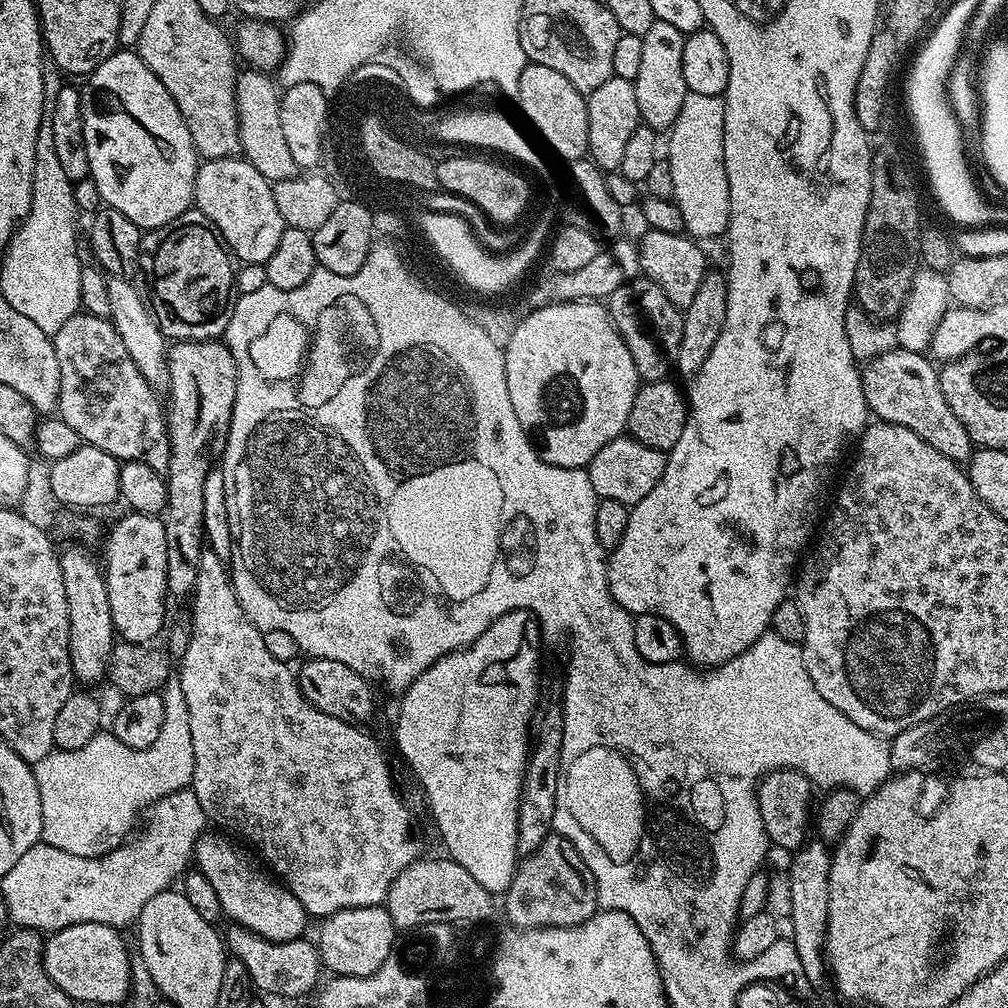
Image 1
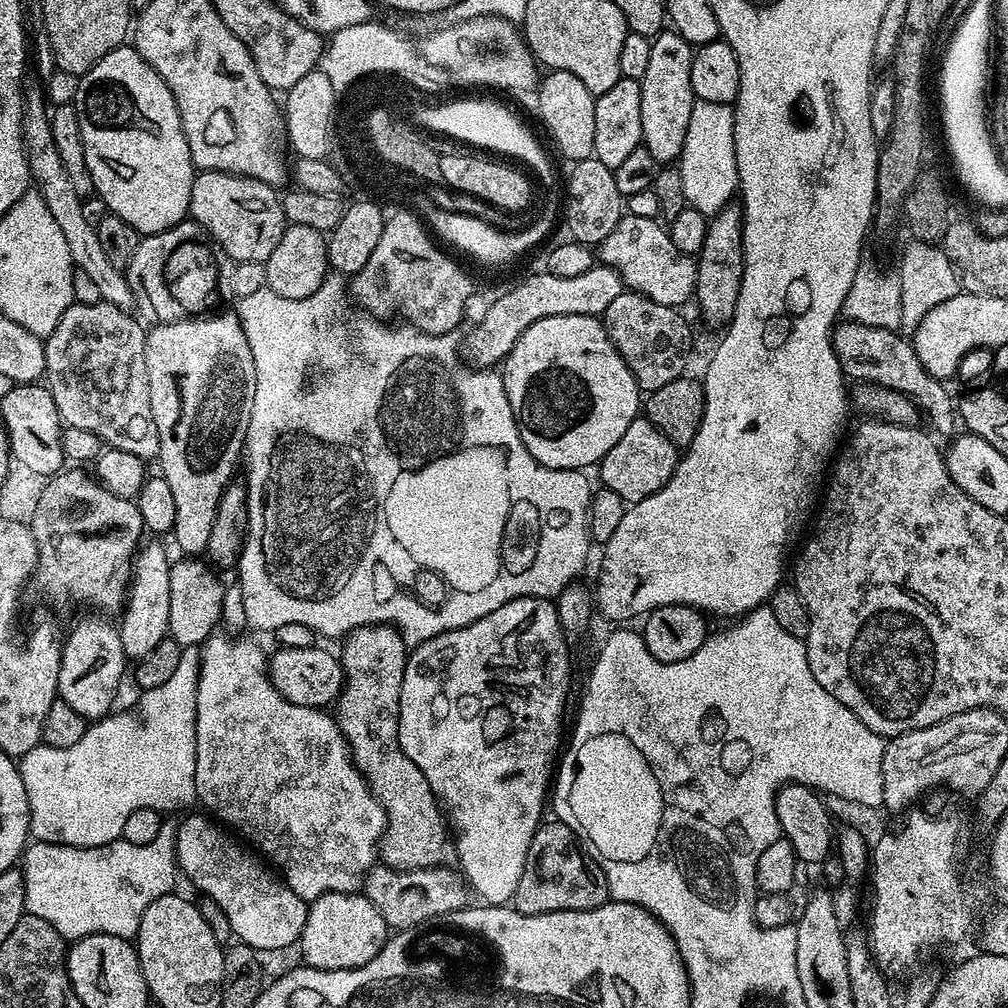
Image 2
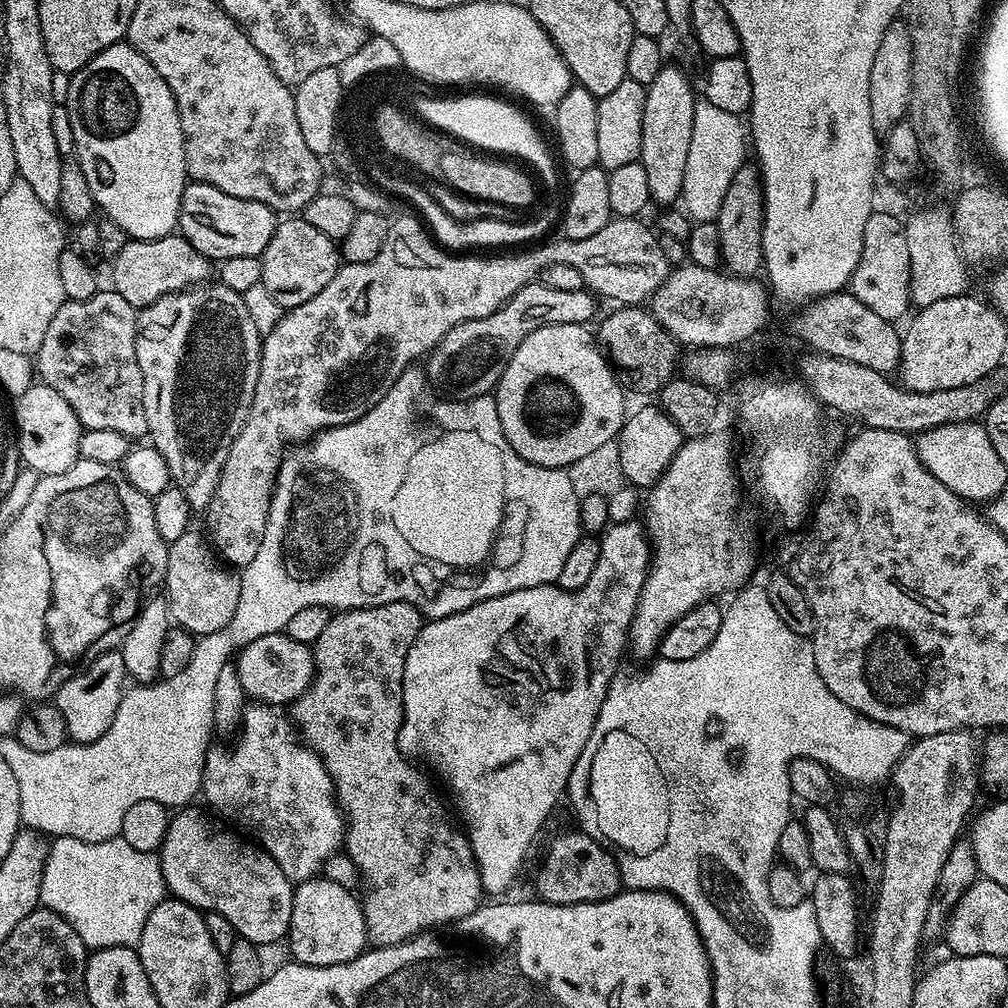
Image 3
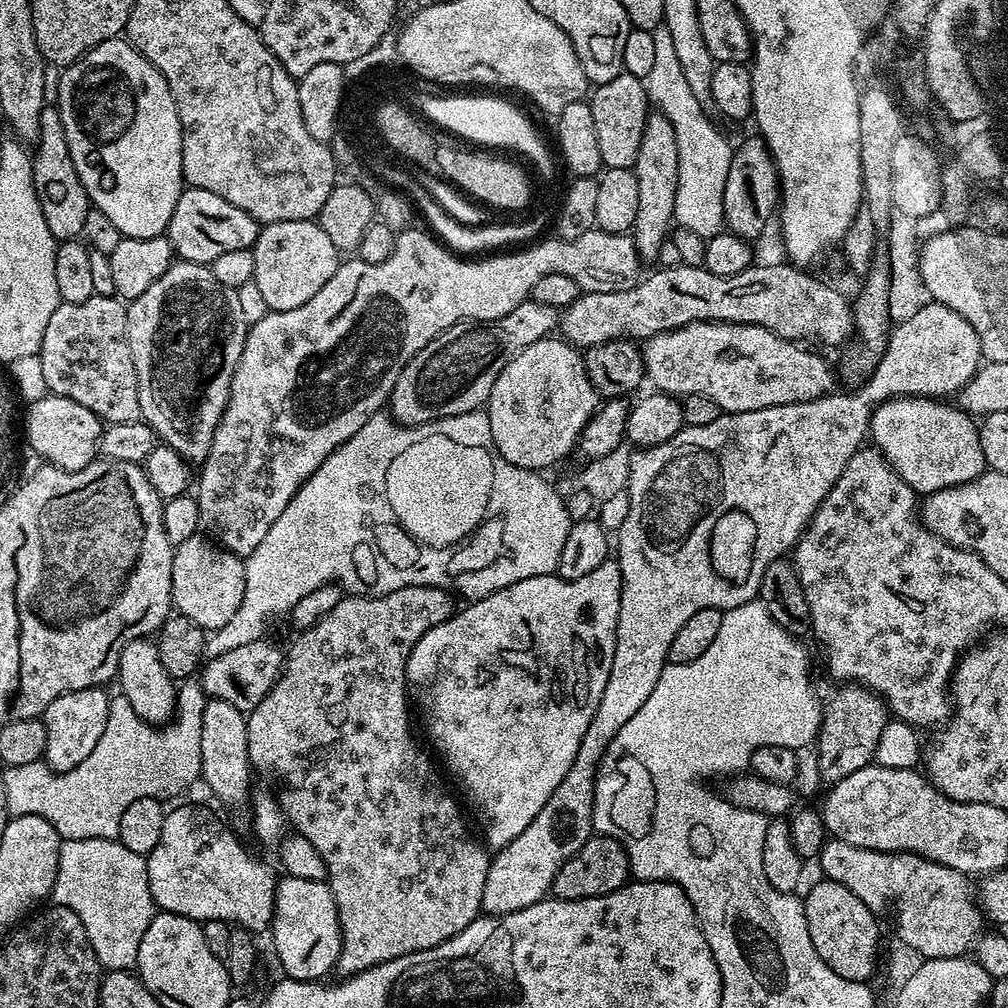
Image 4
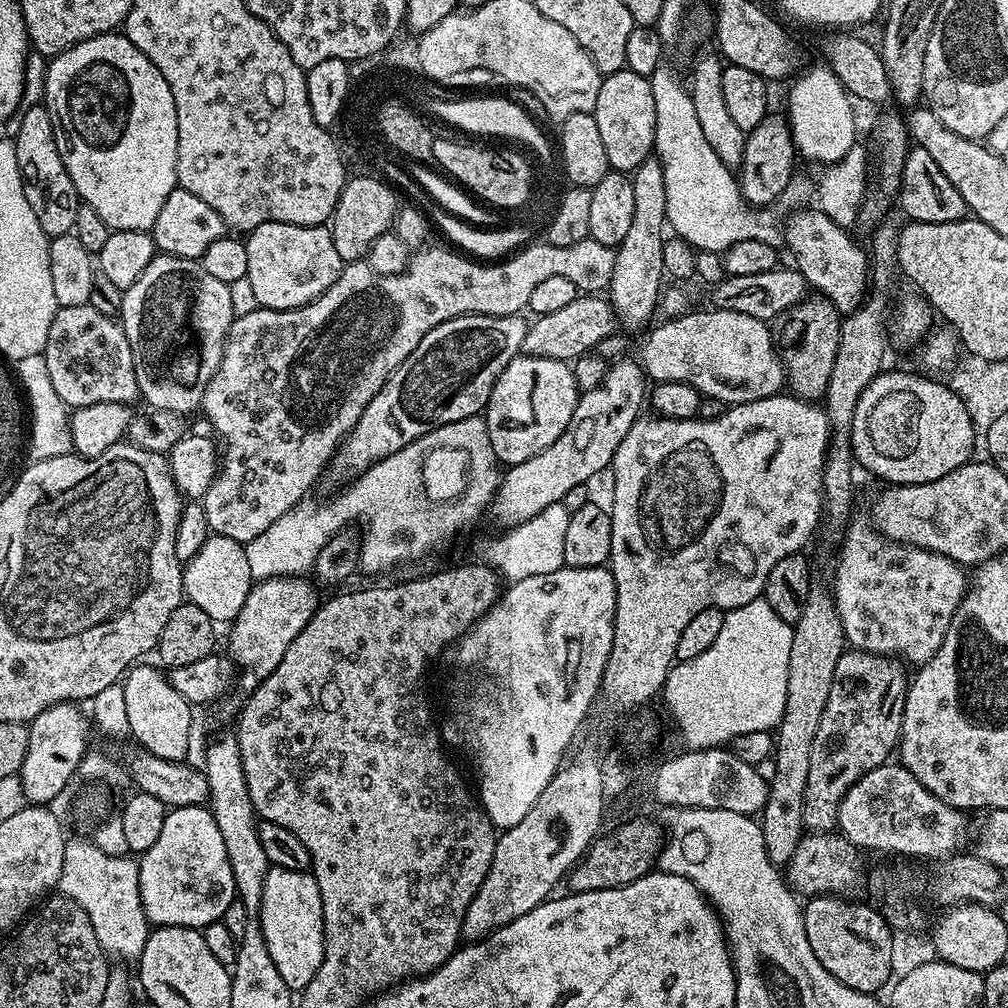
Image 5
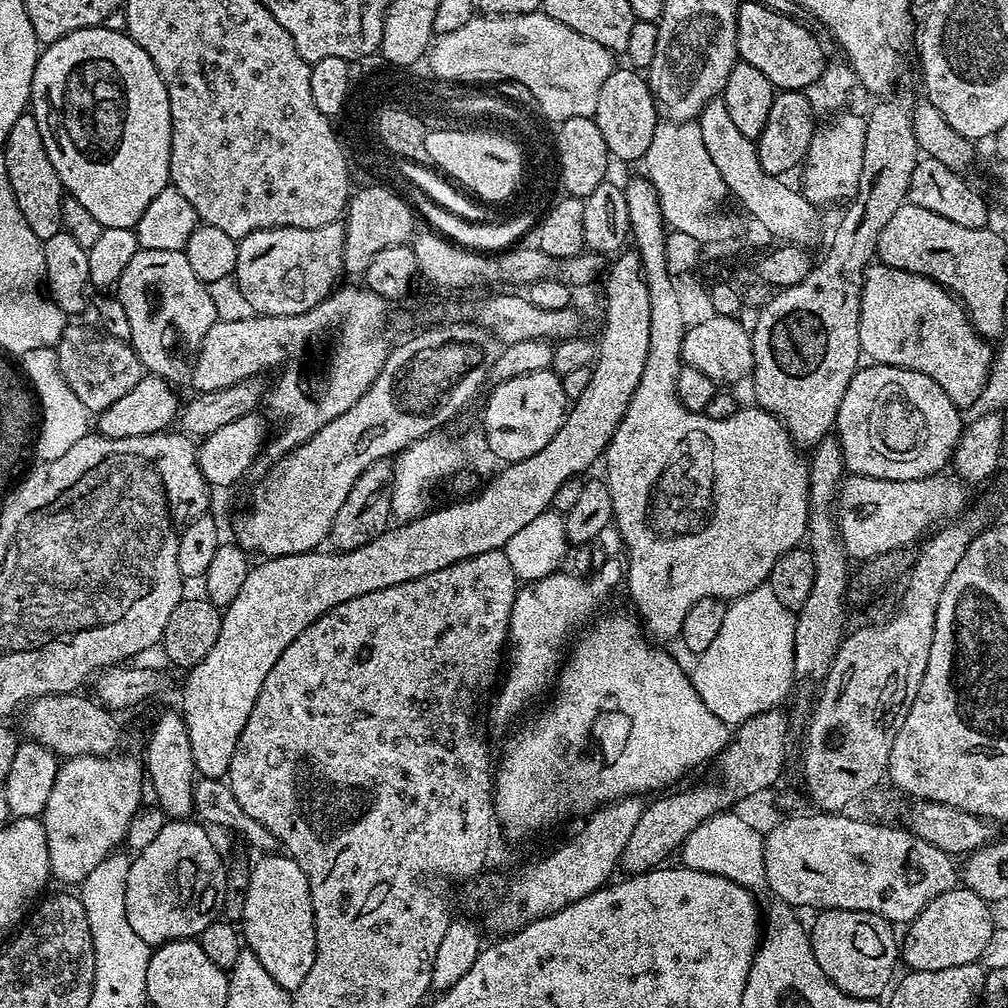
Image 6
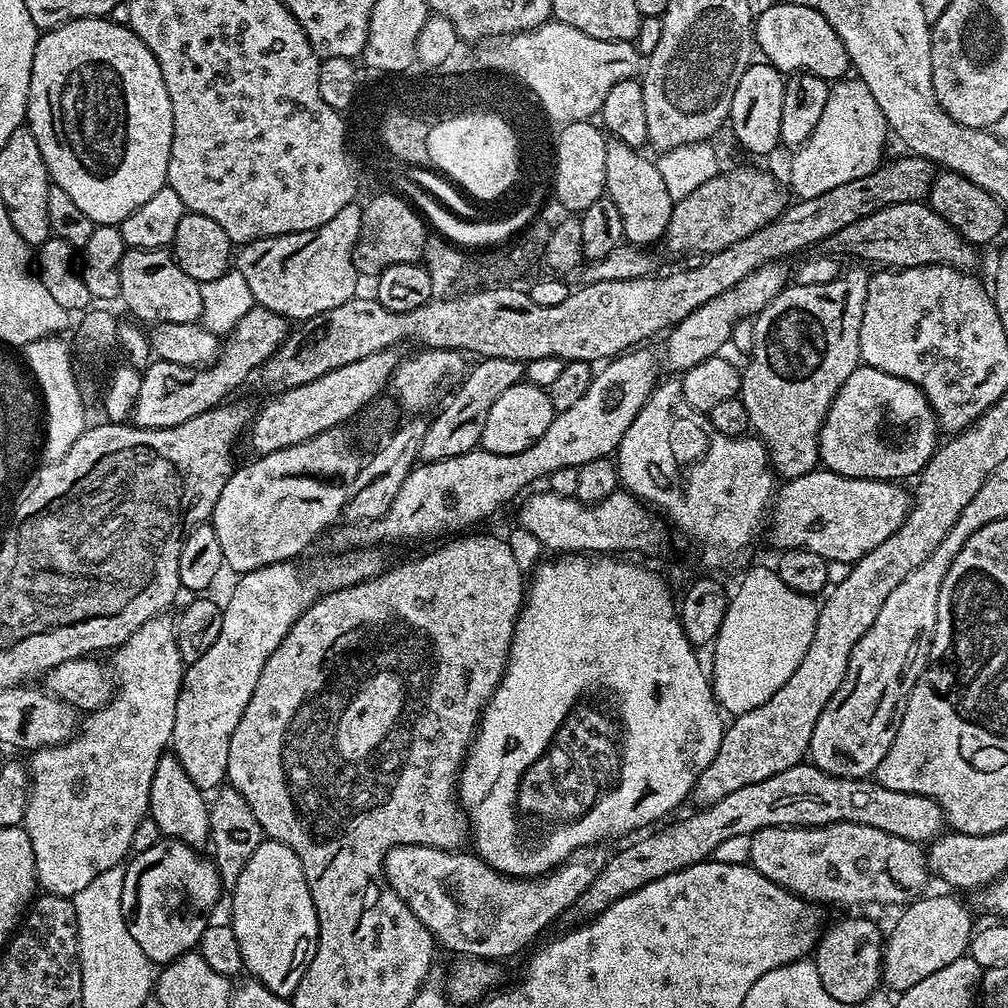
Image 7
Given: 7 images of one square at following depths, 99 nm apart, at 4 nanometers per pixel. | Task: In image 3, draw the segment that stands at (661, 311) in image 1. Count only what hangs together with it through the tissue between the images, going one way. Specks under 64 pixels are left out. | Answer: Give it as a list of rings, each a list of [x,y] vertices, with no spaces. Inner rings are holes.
[[[616,306],[613,312],[600,324],[600,329],[595,329],[594,339],[601,352],[608,357],[609,364],[618,373],[623,387],[629,393],[652,392],[659,393],[660,389],[673,379],[676,368],[676,351],[678,345],[674,337],[667,332],[654,317],[651,311],[644,306]]]

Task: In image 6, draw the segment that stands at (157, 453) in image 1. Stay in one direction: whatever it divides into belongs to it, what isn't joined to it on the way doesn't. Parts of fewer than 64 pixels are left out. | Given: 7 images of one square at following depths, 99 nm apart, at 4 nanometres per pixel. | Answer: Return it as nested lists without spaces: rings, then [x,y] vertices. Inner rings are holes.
[[[80,322],[65,323],[62,330],[62,338],[56,344],[56,357],[58,358],[58,370],[74,390],[74,398],[81,409],[84,408],[92,414],[99,414],[106,410],[106,406],[111,406],[113,402],[118,402],[138,382],[146,375],[142,362],[138,354],[132,348],[131,343],[126,340],[119,340],[95,327],[87,328]]]

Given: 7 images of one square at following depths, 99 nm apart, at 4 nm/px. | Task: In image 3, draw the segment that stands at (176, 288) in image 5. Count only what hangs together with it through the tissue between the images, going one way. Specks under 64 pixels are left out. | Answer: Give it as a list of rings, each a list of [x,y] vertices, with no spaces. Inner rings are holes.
[[[205,282],[191,288],[184,288],[180,292],[171,292],[158,298],[158,302],[139,309],[136,317],[136,353],[138,354],[138,366],[142,370],[142,402],[146,410],[148,436],[152,447],[158,450],[158,454],[162,454],[162,458],[166,458],[171,483],[180,488],[182,494],[186,494],[186,502],[194,510],[206,510],[210,506],[215,487],[218,486],[218,480],[222,475],[222,466],[230,454],[230,446],[234,446],[234,438],[238,438],[238,434],[250,414],[250,406],[258,382],[261,343],[261,329],[254,326],[254,318],[250,318],[250,310],[246,310],[243,295],[230,290],[219,282]]]

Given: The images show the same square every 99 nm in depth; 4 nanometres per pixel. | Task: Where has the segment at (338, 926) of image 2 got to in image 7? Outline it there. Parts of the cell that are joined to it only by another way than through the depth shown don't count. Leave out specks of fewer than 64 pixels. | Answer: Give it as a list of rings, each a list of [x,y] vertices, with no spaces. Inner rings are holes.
[[[265,839],[254,850],[238,882],[230,889],[230,923],[242,946],[247,975],[278,996],[290,998],[302,982],[318,946],[318,914],[298,854],[277,840]]]

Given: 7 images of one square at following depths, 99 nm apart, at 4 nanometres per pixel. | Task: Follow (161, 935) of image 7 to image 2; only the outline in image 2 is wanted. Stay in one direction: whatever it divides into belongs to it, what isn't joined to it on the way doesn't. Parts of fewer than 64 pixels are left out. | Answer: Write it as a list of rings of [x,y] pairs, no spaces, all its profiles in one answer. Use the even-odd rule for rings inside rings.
[[[188,816],[179,821],[176,863],[183,879],[185,876],[201,892],[201,897],[222,906],[226,918],[230,918],[233,937],[239,943],[249,944],[261,954],[276,952],[291,944],[293,947],[306,926],[306,901],[298,898],[298,894],[294,894],[294,890],[290,890],[290,886],[259,855],[251,856],[239,839],[231,840],[219,823],[204,816]]]

